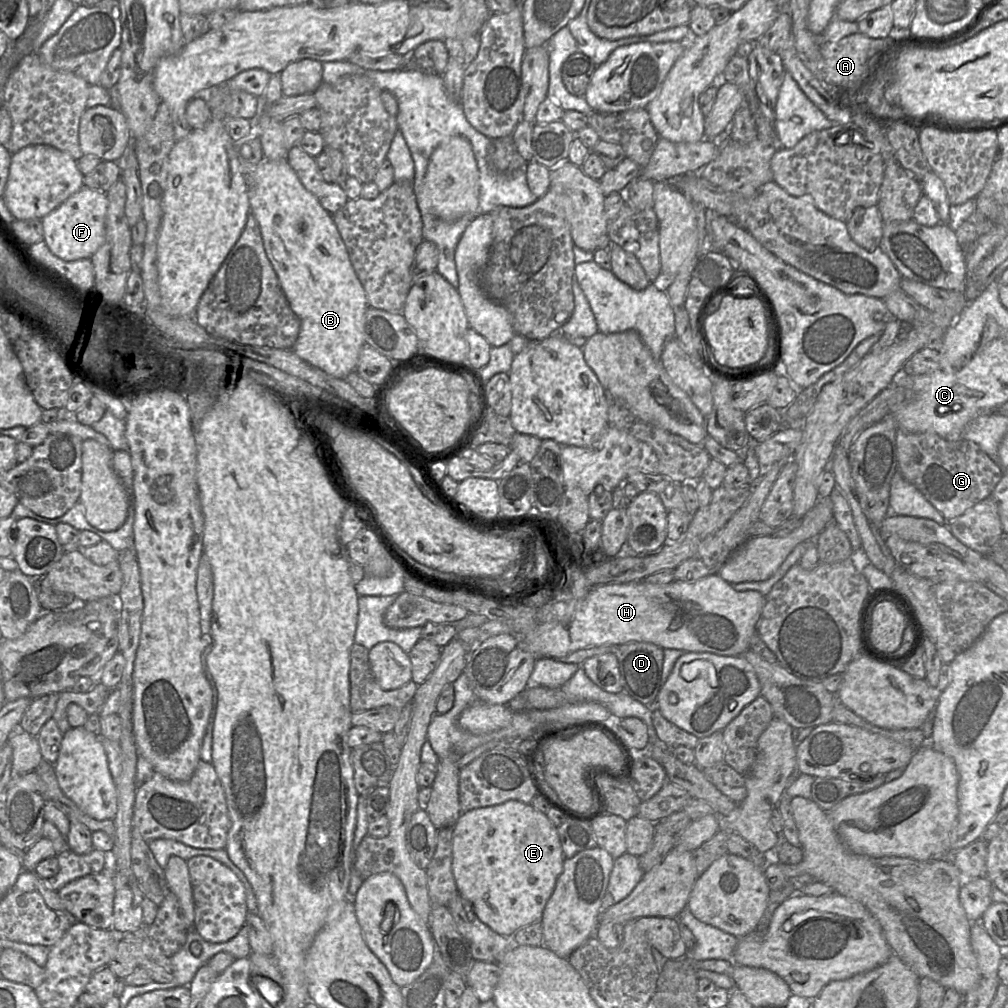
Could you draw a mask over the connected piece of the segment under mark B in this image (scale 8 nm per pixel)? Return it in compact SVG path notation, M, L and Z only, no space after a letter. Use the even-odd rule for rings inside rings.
M263 159L246 177L250 210L259 225L267 257L290 308L300 320L299 334L292 349L311 365L331 376L345 379L356 370L359 353L366 343L365 313L368 300L333 221L333 215L303 186L287 159Z

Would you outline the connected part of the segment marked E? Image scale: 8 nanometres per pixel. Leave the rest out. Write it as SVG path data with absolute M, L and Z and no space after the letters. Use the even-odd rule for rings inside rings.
M508 800L502 804L489 807L472 809L461 813L457 822L453 826L453 848L452 848L452 872L460 896L472 906L478 919L487 925L497 934L511 939L511 937L521 928L524 928L537 921L541 922L544 907L552 895L557 878L563 871L564 854L562 851L557 827L542 813L532 807L517 800Z

